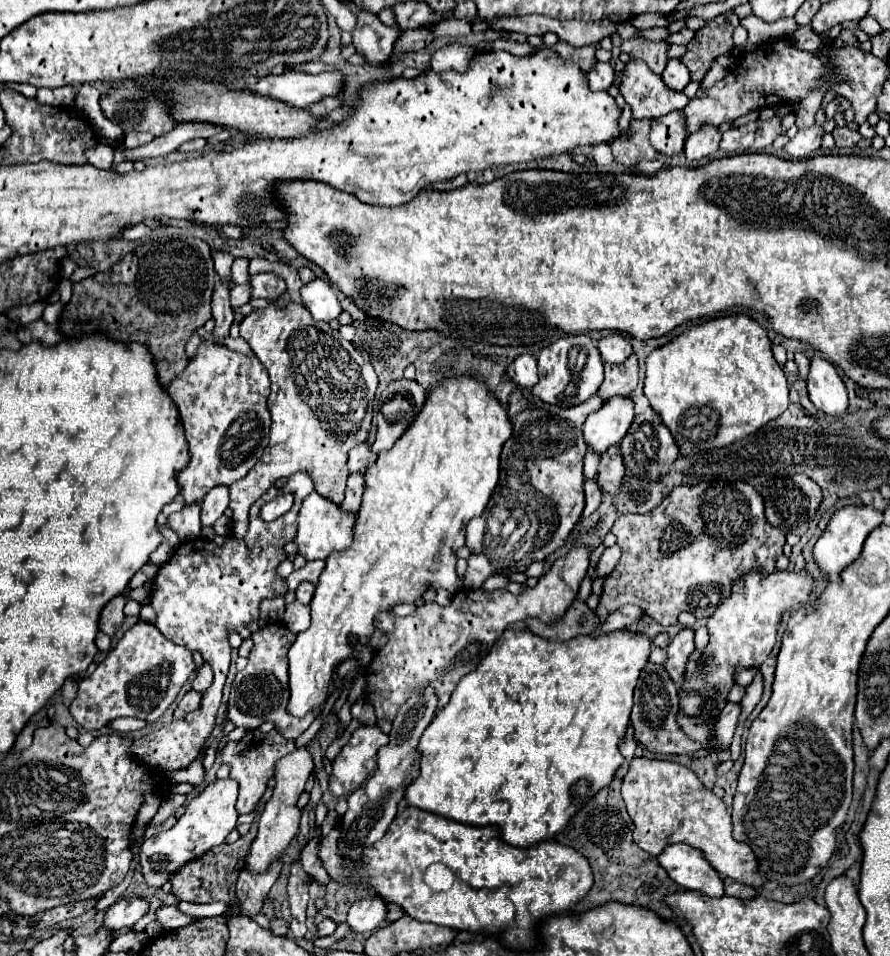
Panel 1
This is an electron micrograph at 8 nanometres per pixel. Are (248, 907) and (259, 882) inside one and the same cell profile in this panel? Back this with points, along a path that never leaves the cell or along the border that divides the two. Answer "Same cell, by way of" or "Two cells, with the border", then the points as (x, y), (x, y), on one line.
Same cell, by way of (257, 889)

